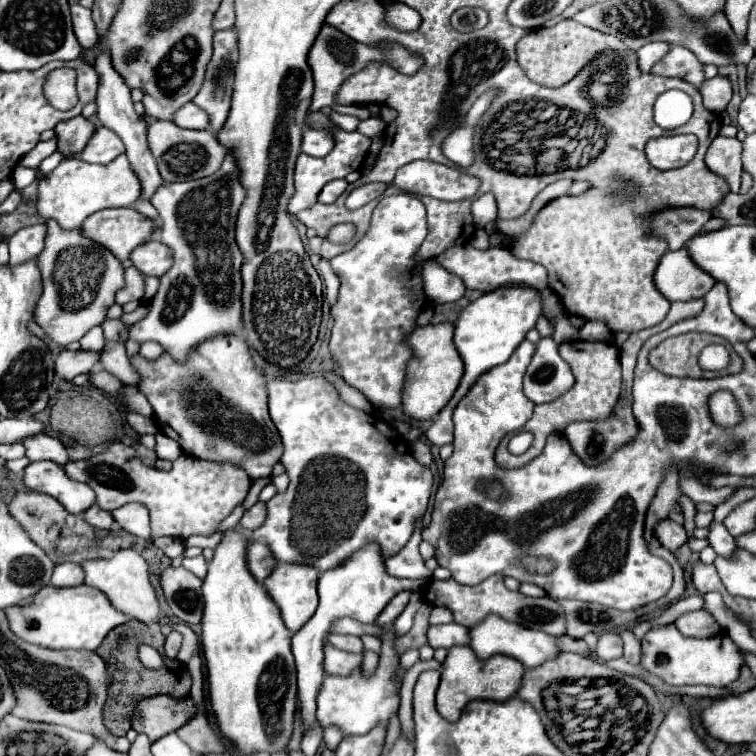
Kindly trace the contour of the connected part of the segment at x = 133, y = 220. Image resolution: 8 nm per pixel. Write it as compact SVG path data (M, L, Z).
M134 208L100 210L82 224L82 232L90 240L110 248L118 260L128 260L132 250L148 242L158 230L160 224L156 220L142 216Z

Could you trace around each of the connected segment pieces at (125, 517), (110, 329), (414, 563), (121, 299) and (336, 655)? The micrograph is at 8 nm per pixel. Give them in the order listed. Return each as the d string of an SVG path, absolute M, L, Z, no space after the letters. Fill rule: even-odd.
M128 503L112 510L115 521L132 535L148 540L151 536L148 509L137 503Z
M120 318L118 320L104 320L102 322L102 330L104 330L104 338L106 340L114 340L114 342L126 342L128 340L128 328Z
M422 518L416 520L414 526L416 526L416 530L414 530L412 538L398 554L394 554L386 560L386 568L396 578L412 578L412 580L424 578L424 580L428 580L432 576L432 572L424 566L424 560L418 552L418 546L422 542Z
M126 268L126 286L118 290L116 302L124 306L126 302L142 300L142 296L144 296L144 274L136 268Z
M326 642L324 646L324 668L334 676L348 676L362 666L362 654L350 654L334 648Z

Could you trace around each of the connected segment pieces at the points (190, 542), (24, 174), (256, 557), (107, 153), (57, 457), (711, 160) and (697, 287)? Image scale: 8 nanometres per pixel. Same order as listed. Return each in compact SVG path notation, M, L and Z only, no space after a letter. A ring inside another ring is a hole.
M220 532L214 534L214 536L192 536L184 542L186 548L190 546L200 546L200 548L216 548L218 546L218 540L220 540Z
M16 166L14 168L14 172L10 174L10 180L14 182L14 186L16 186L16 190L20 190L20 188L26 188L32 180L36 180L36 172L34 170L28 170L28 168L24 168L24 166Z
M252 542L248 548L248 564L250 564L252 576L258 582L262 582L278 566L278 560L272 556L272 552L270 552L270 548L266 548L266 544Z
M100 126L94 132L94 136L90 138L90 142L86 144L86 148L82 152L70 156L70 158L106 164L106 162L112 162L122 152L124 152L124 148L122 148L122 140L118 140L118 134L112 134L108 128Z
M32 436L30 440L22 442L26 448L26 456L28 460L52 460L58 464L68 464L68 452L64 448L64 444L58 438L52 436Z
M718 136L714 138L714 142L706 152L706 166L730 184L730 192L738 192L740 188L740 178L744 172L740 158L742 158L742 142L738 138Z
M680 248L678 252L666 252L660 258L654 272L654 286L666 300L684 302L702 298L714 286L714 278L694 266L688 252Z

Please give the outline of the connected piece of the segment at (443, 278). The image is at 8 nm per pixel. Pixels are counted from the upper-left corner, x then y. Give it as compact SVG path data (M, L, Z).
M428 262L424 266L422 274L424 274L426 294L434 304L452 302L452 300L458 300L464 296L464 282L458 276L446 272L442 266Z

